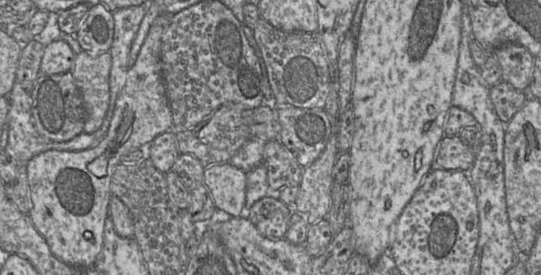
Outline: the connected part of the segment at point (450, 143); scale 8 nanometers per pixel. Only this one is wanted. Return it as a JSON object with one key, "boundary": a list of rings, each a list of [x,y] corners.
{"boundary":[[[444,135],[436,152],[435,167],[468,172],[475,159],[475,151],[459,135]]]}

